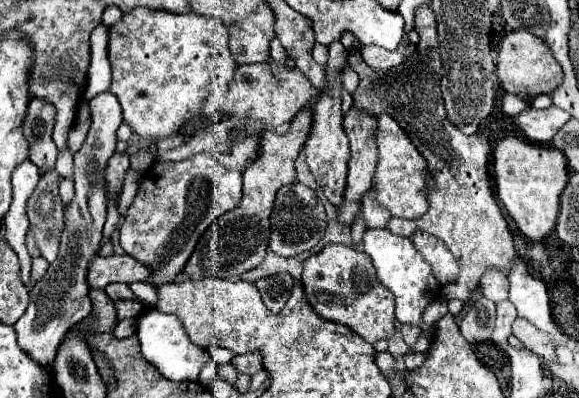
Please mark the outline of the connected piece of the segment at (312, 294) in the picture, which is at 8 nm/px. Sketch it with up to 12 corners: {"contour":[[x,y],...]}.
{"contour":[[361,249],[303,263],[317,315],[367,343],[395,333],[393,295]]}

